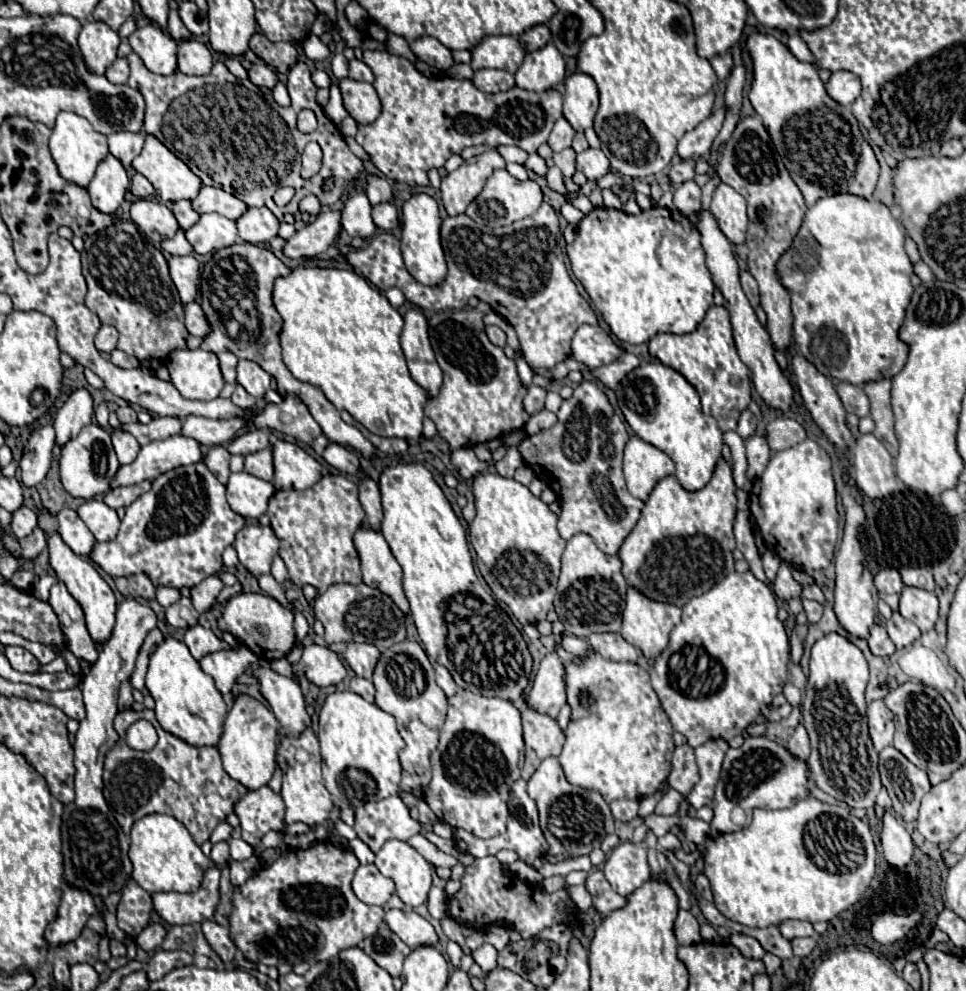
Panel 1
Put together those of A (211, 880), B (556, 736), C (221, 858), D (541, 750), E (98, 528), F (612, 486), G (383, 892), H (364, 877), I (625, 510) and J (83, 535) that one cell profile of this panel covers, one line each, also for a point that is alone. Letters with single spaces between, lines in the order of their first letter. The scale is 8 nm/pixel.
A
B D
C
E
F I
G H
J

